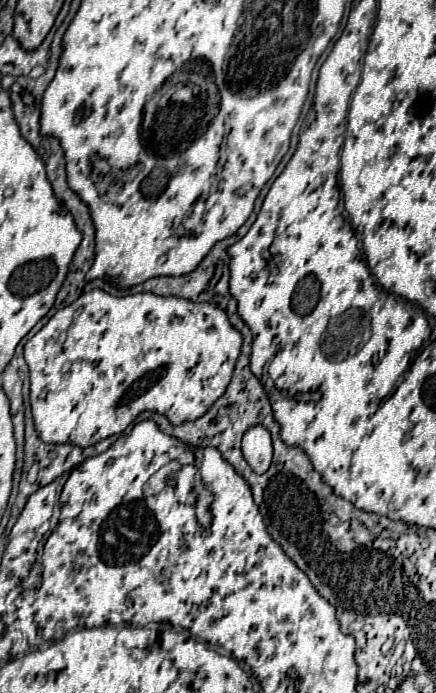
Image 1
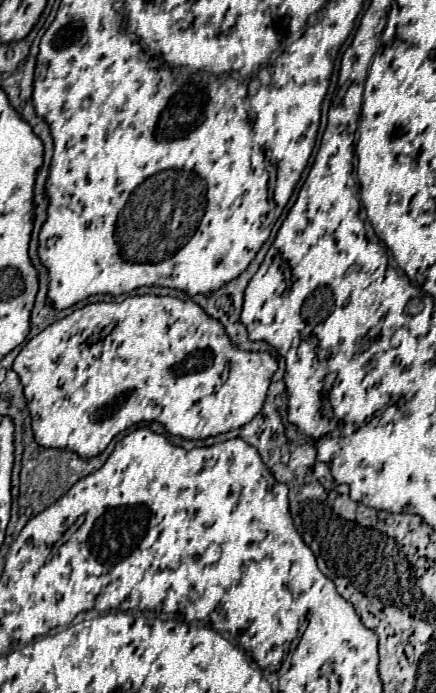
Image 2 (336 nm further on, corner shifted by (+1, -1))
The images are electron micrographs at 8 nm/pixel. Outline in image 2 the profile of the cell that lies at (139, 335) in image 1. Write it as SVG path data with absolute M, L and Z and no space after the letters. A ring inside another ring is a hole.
M128 296L124 302L94 302L88 304L76 312L72 312L70 316L50 324L46 330L42 330L38 336L34 336L16 356L12 370L20 376L20 382L24 386L24 396L28 402L28 410L32 416L32 430L34 430L34 438L40 446L44 448L62 448L62 450L72 450L76 454L80 454L80 458L94 458L100 452L106 450L106 446L112 442L112 438L120 432L124 432L126 428L130 428L132 424L138 422L160 422L168 428L168 432L172 436L182 436L188 440L202 440L208 436L216 436L222 432L230 432L236 430L244 424L248 424L264 406L266 394L268 394L268 386L270 380L274 376L274 372L278 370L278 362L268 354L268 352L246 352L236 348L230 338L226 336L224 328L220 326L220 322L216 322L214 318L208 318L208 314L204 314L204 310L200 310L200 306L196 306L192 300L184 302L178 298L168 298L168 296L158 296L158 298L138 298L138 296ZM111 322L116 322L116 326L112 328L112 332L102 338L102 330Z

